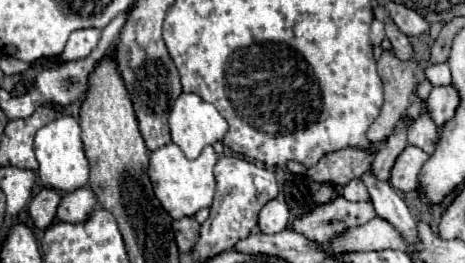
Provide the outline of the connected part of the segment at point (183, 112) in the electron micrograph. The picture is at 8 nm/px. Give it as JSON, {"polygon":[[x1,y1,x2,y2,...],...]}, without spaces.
{"polygon":[[182,94,178,102,174,104,174,110,170,110,170,130,172,130,172,142,180,146,186,158,198,158,202,148,214,142,220,142,224,134,228,132,228,122,220,116,214,104,204,102,196,94]]}

